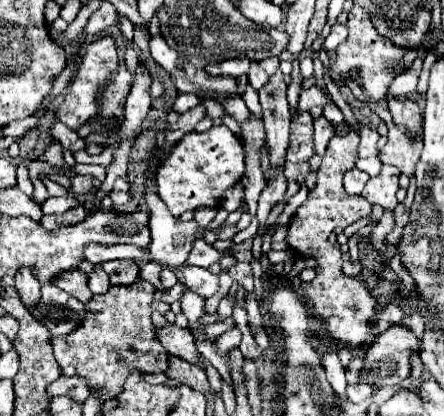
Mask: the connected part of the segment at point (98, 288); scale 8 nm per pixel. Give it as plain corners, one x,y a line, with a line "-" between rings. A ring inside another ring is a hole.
97,266
97,270
89,276
89,290
93,294
105,294
105,290
109,290
111,282
109,282
109,276
101,270
101,266

